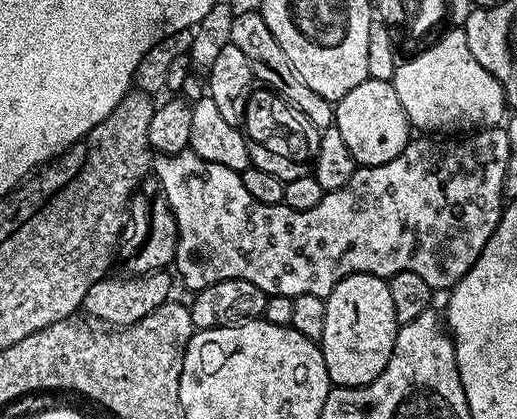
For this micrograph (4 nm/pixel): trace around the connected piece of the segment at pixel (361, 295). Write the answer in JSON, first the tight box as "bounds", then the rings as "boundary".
{"bounds":[319,273,399,389],"boundary":[[[370,273],[345,277],[329,292],[325,306],[327,323],[319,344],[330,382],[347,389],[370,385],[387,367],[399,328],[388,280]]]}

